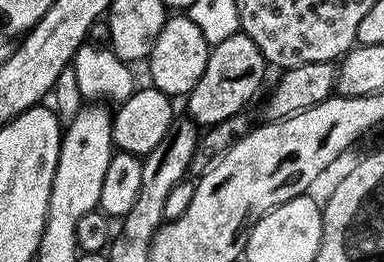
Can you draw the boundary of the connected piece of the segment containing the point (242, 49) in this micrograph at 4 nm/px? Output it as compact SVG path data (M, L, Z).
M243 32L223 41L209 53L206 72L188 96L191 116L204 126L203 128L211 128L247 111L247 106L263 88L264 77L268 73L270 67L261 50Z

